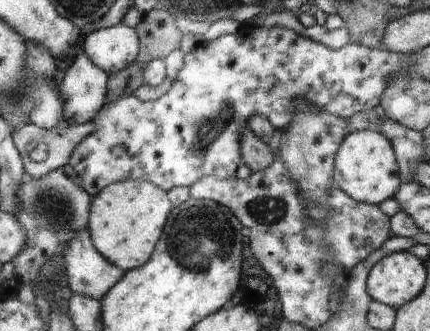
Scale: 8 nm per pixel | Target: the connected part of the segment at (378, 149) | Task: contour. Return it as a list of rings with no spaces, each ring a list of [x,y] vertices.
[[[375,127],[348,134],[335,156],[333,181],[336,188],[343,190],[350,198],[371,205],[393,198],[403,182],[390,141]]]

